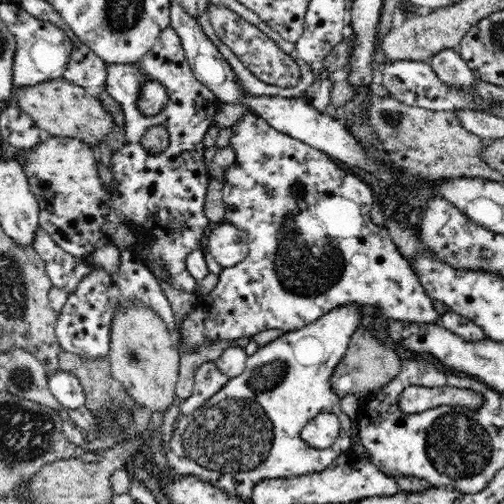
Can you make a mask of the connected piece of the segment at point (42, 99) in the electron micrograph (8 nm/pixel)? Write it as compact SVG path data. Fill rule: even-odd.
M63 76L48 82L17 88L16 100L20 108L50 137L77 138L93 147L103 142L112 130L114 119L104 108L97 93L75 84Z

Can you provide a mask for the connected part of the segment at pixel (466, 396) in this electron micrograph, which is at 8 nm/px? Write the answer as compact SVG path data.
M409 386L398 397L399 410L406 414L424 412L438 405L463 406L476 412L482 408L482 395L465 388Z

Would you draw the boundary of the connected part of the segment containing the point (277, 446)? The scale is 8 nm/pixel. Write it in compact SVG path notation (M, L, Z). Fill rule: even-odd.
M348 303L334 308L314 324L294 331L260 347L247 358L246 369L230 379L222 390L211 396L200 408L189 415L180 415L175 422L172 440L166 446L166 460L176 476L193 476L225 490L240 500L252 500L252 488L266 478L316 475L340 455L351 451L351 419L340 409L340 400L332 385L332 376L346 355L352 336L363 327L359 303ZM320 413L332 413L339 418L340 434L330 450L313 449L301 438L302 430Z

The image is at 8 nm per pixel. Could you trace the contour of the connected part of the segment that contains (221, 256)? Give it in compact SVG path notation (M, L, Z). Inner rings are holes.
M228 222L213 225L205 239L205 244L222 268L242 262L249 251L245 232Z

